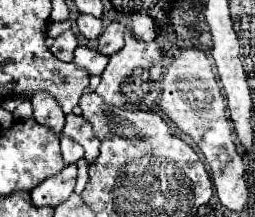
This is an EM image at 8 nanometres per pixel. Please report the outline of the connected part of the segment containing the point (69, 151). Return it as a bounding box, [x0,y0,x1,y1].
[61,135,83,165]

